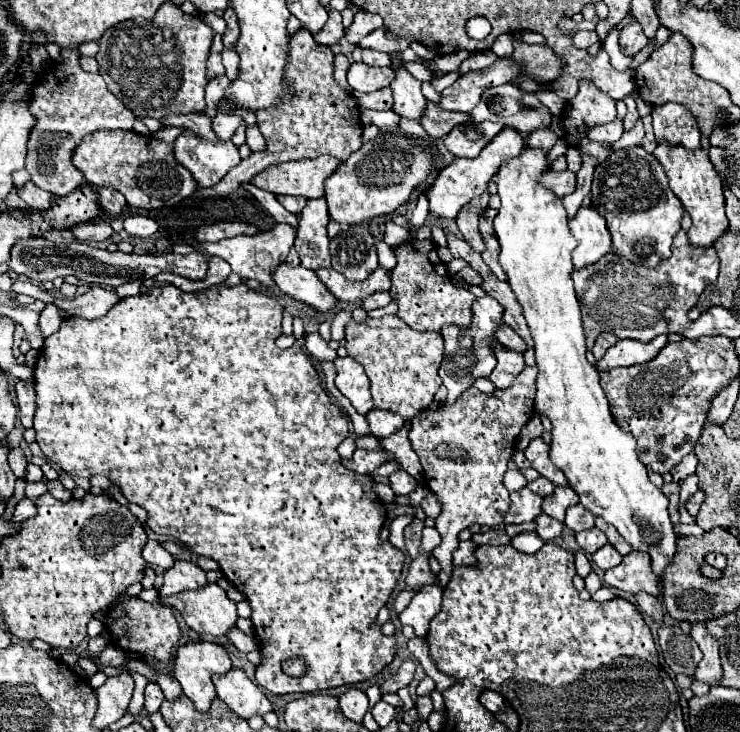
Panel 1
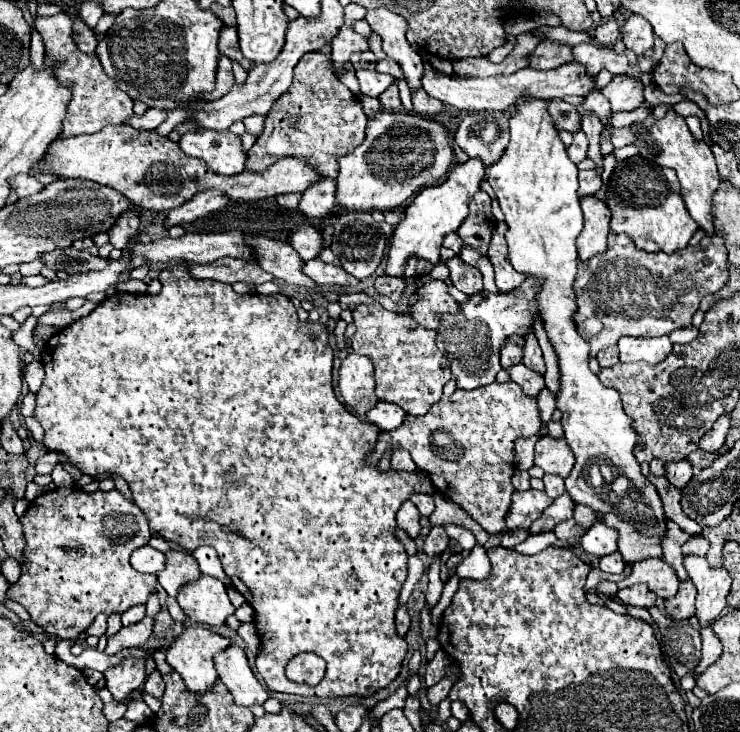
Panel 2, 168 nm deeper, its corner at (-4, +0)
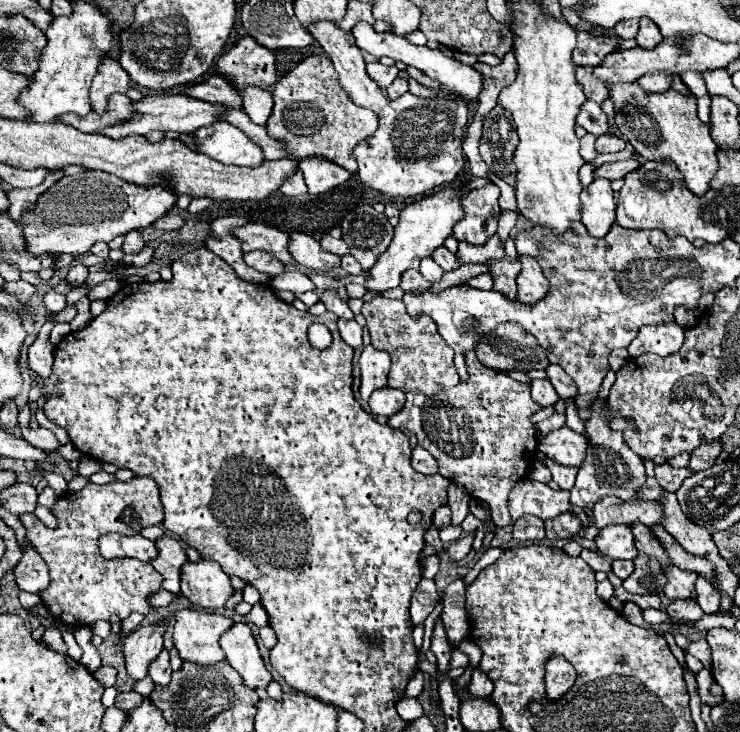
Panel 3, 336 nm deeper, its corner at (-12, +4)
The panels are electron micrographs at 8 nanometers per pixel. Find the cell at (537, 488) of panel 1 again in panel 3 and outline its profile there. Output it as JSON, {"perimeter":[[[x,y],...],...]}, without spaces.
{"perimeter":[[[538,453],[538,457],[540,457],[540,461],[550,469],[552,479],[554,479],[562,489],[572,489],[572,487],[574,487],[578,467],[566,467],[566,465],[552,463],[552,459],[548,459],[544,453]]]}

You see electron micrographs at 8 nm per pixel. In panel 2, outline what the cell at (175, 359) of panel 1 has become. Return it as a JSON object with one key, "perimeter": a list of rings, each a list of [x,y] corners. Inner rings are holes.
{"perimeter":[[[172,265],[172,267],[166,267],[162,273],[160,273],[160,283],[162,283],[162,291],[158,295],[142,295],[142,293],[114,293],[112,297],[104,299],[102,303],[96,305],[96,309],[74,321],[72,325],[56,331],[44,345],[42,349],[42,365],[44,365],[44,371],[46,371],[46,377],[44,377],[44,383],[38,391],[38,401],[36,401],[36,411],[34,411],[34,417],[36,421],[44,427],[44,447],[50,449],[50,451],[56,451],[56,453],[62,453],[68,463],[72,467],[76,467],[80,473],[84,475],[100,475],[100,473],[114,473],[114,475],[120,475],[130,491],[132,491],[132,497],[134,497],[134,503],[146,513],[148,517],[148,523],[150,523],[150,531],[154,535],[160,535],[164,537],[166,541],[172,541],[176,545],[180,545],[182,549],[186,551],[194,551],[196,547],[200,545],[210,545],[216,549],[220,561],[222,561],[222,567],[224,567],[224,573],[228,575],[228,579],[232,581],[234,589],[238,593],[242,593],[246,597],[246,601],[254,607],[254,625],[256,625],[256,631],[260,635],[260,653],[256,657],[256,669],[260,673],[260,677],[264,679],[266,687],[270,691],[280,691],[280,693],[292,693],[292,695],[302,695],[302,697],[348,697],[348,695],[370,695],[374,693],[376,689],[382,689],[386,687],[400,671],[402,667],[402,661],[406,657],[406,641],[396,633],[396,627],[394,627],[394,613],[396,613],[396,603],[398,603],[398,595],[400,595],[400,589],[406,581],[406,561],[408,561],[408,553],[404,551],[404,547],[396,541],[394,537],[394,529],[396,529],[396,511],[400,509],[400,505],[412,495],[412,493],[434,493],[434,487],[428,479],[422,479],[422,477],[416,477],[414,473],[404,473],[404,471],[386,471],[382,473],[378,467],[372,467],[372,465],[366,465],[362,459],[364,455],[376,445],[376,437],[378,437],[378,429],[372,425],[372,423],[364,423],[362,419],[358,419],[356,415],[348,413],[346,407],[336,399],[334,395],[334,389],[332,389],[332,359],[334,359],[334,351],[330,347],[330,339],[328,339],[328,333],[326,329],[320,325],[320,323],[298,323],[298,317],[296,317],[296,307],[292,305],[292,301],[282,295],[282,293],[274,293],[274,295],[258,295],[258,293],[246,293],[246,295],[240,295],[232,289],[230,283],[216,283],[216,281],[198,281],[194,277],[190,277],[184,269],[184,265]],[[236,303],[264,303],[264,311],[228,311],[228,307],[236,305]],[[304,651],[310,651],[310,653],[316,653],[318,657],[322,657],[328,665],[328,671],[324,675],[324,681],[320,681],[316,687],[310,687],[310,685],[298,685],[290,679],[286,679],[284,675],[284,667],[286,663],[296,655],[296,653],[304,653]]]}

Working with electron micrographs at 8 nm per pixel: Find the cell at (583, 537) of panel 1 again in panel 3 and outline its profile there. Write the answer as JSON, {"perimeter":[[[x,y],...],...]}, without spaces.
{"perimeter":[[[612,525],[604,527],[596,539],[598,551],[608,559],[634,559],[638,555],[630,527]]]}

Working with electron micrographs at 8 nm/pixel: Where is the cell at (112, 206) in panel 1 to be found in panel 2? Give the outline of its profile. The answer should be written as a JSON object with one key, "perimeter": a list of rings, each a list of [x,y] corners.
{"perimeter":[[[128,209],[124,211],[124,215],[120,215],[120,219],[116,219],[114,227],[110,229],[110,243],[116,247],[116,249],[124,249],[128,239],[132,235],[138,233],[138,225],[140,225],[140,219],[138,219],[138,213]]]}

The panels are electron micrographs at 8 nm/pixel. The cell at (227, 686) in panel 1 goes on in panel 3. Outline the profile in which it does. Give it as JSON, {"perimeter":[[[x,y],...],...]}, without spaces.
{"perimeter":[[[238,621],[228,631],[224,631],[220,637],[220,647],[224,649],[228,663],[242,675],[248,687],[266,689],[266,685],[272,681],[272,675],[266,669],[252,631],[246,623]]]}

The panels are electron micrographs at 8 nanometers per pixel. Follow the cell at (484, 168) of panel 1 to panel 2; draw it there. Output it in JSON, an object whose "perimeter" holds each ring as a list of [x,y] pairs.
{"perimeter":[[[468,159],[466,163],[458,163],[448,179],[436,187],[426,187],[420,191],[414,201],[406,209],[406,217],[396,225],[390,253],[388,253],[388,267],[386,275],[402,277],[404,275],[404,261],[410,255],[422,257],[436,265],[440,261],[440,243],[446,233],[452,233],[460,227],[460,223],[468,217],[468,203],[480,191],[480,181],[486,175],[484,163],[480,159]]]}

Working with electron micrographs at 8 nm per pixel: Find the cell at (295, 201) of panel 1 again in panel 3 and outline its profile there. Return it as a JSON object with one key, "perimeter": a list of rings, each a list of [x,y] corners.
{"perimeter":[[[296,169],[296,173],[288,179],[284,179],[284,183],[280,185],[280,193],[288,195],[288,197],[296,197],[296,195],[304,195],[308,189],[306,189],[306,183],[304,183],[304,177],[300,175],[300,169]]]}

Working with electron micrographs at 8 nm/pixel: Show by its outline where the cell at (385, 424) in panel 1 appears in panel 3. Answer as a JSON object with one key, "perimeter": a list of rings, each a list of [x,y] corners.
{"perimeter":[[[384,387],[384,389],[372,393],[372,397],[368,399],[368,405],[374,415],[390,417],[404,407],[404,393],[398,389],[392,389],[392,387]]]}

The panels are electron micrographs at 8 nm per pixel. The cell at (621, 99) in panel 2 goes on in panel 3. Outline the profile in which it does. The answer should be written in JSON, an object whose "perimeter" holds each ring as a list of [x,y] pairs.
{"perimeter":[[[648,73],[644,75],[642,79],[638,79],[638,85],[644,89],[644,91],[652,91],[652,93],[662,93],[662,91],[668,91],[670,85],[672,85],[672,75],[668,73]]]}

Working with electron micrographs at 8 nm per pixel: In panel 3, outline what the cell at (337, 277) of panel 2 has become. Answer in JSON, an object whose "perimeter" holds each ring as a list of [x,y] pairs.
{"perimeter":[[[292,231],[292,233],[288,233],[288,237],[292,239],[288,251],[292,251],[296,263],[300,263],[312,271],[332,271],[340,265],[340,257],[324,251],[312,235]]]}

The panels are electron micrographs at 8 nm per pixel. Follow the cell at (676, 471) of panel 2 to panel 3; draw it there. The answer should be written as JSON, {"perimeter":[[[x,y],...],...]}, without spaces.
{"perimeter":[[[662,463],[662,465],[656,467],[656,475],[654,475],[654,477],[656,477],[658,485],[660,485],[664,491],[674,493],[674,491],[680,489],[682,481],[684,481],[686,477],[690,477],[690,475],[692,475],[690,469],[674,469],[674,467],[670,467],[668,463]]]}

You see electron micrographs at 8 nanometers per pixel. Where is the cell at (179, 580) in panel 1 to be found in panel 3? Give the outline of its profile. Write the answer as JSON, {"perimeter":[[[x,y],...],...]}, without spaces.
{"perimeter":[[[164,535],[154,543],[158,549],[158,555],[156,559],[152,559],[152,567],[162,575],[166,591],[180,593],[180,569],[188,561],[182,545],[170,535]]]}

